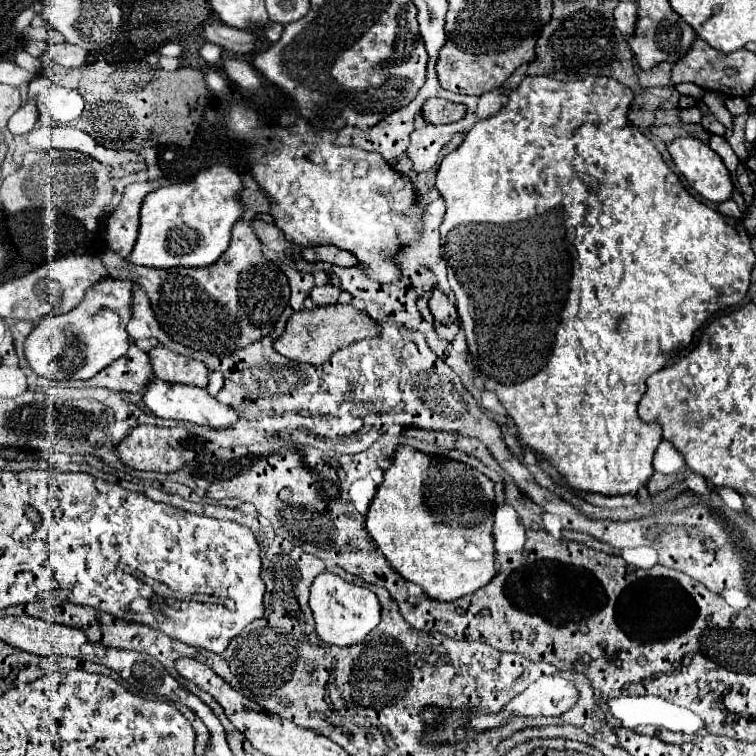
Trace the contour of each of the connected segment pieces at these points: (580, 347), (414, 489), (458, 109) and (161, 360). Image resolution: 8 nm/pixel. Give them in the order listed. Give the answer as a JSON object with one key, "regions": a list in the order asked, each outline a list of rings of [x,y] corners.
{"regions":[[[[525,76],[523,82],[519,84],[519,88],[515,92],[509,92],[509,104],[505,108],[501,108],[497,114],[493,114],[491,118],[475,124],[463,144],[453,150],[449,156],[443,158],[439,170],[437,170],[437,190],[441,194],[441,198],[445,200],[447,204],[447,212],[445,212],[445,220],[441,224],[441,250],[443,250],[443,256],[447,260],[447,268],[449,268],[449,284],[451,284],[451,290],[455,294],[455,306],[457,306],[457,312],[459,312],[459,320],[461,320],[461,328],[465,332],[465,338],[467,338],[467,346],[469,346],[469,352],[473,356],[473,362],[475,362],[475,368],[479,370],[479,374],[483,376],[483,382],[485,382],[485,390],[491,390],[497,394],[499,402],[505,406],[505,410],[509,412],[509,416],[513,418],[515,426],[517,426],[517,436],[519,436],[519,442],[529,448],[531,452],[541,452],[545,458],[549,458],[553,462],[553,466],[561,472],[561,476],[565,478],[565,482],[575,488],[575,490],[585,490],[585,492],[599,492],[603,496],[619,496],[619,494],[635,494],[653,474],[653,454],[659,446],[659,442],[663,440],[661,436],[661,426],[657,426],[657,422],[643,422],[637,414],[637,406],[639,406],[639,400],[645,396],[645,380],[655,374],[657,370],[661,370],[667,360],[681,348],[685,348],[691,338],[693,338],[693,332],[717,310],[721,308],[727,308],[727,306],[733,306],[733,304],[739,304],[745,294],[747,294],[747,288],[751,284],[751,270],[753,270],[753,264],[755,264],[755,254],[751,250],[751,238],[749,234],[745,232],[745,226],[741,220],[737,218],[729,218],[729,216],[723,216],[719,214],[717,210],[709,208],[707,204],[699,202],[679,180],[679,176],[663,162],[661,154],[657,152],[655,144],[643,136],[637,128],[633,128],[629,122],[627,122],[627,110],[633,100],[633,92],[629,88],[625,88],[623,84],[619,84],[615,78],[597,78],[597,76],[589,76],[589,78],[583,78],[583,80],[573,80],[573,82],[561,82],[561,80],[553,80],[553,78],[545,78],[545,76]]],[[[397,446],[395,448],[395,454],[391,458],[391,466],[383,472],[383,482],[381,486],[377,488],[375,496],[373,496],[373,502],[369,506],[369,512],[367,512],[367,524],[365,528],[369,530],[369,534],[373,536],[373,542],[377,544],[377,548],[385,554],[387,562],[409,582],[413,584],[419,584],[423,588],[423,592],[429,596],[429,598],[435,598],[435,600],[443,600],[443,602],[453,602],[457,598],[463,598],[463,596],[469,596],[481,588],[485,588],[497,574],[497,568],[495,568],[495,538],[493,538],[493,520],[495,520],[495,490],[493,490],[493,480],[487,478],[485,474],[481,472],[475,472],[471,466],[459,462],[459,460],[453,460],[453,458],[445,458],[445,456],[429,456],[421,450],[415,450],[411,446]]],[[[429,98],[421,110],[423,118],[431,124],[459,122],[465,116],[465,112],[467,112],[467,108],[463,104],[455,104],[445,98]]],[[[155,346],[149,352],[153,374],[165,382],[179,382],[179,384],[193,384],[199,388],[207,386],[209,370],[203,362],[195,358],[187,358],[177,354],[165,346]]]]}

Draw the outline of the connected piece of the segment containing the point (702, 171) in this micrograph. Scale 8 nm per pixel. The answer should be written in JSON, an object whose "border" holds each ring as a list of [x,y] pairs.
{"border":[[[679,136],[675,140],[669,142],[667,146],[677,170],[685,176],[687,184],[691,188],[695,188],[703,198],[711,200],[711,202],[725,202],[731,198],[731,192],[733,192],[733,182],[731,182],[731,176],[729,176],[729,170],[725,168],[723,160],[719,158],[719,154],[715,150],[709,148],[709,144],[701,142],[699,138],[693,138],[693,136]]]}

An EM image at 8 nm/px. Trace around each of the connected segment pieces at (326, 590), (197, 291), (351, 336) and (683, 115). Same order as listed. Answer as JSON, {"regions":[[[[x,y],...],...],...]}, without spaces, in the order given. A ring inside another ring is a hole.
{"regions":[[[[323,572],[313,580],[313,616],[323,642],[335,646],[359,644],[379,624],[379,614],[379,598],[369,588],[349,584],[331,572]]],[[[239,220],[235,224],[233,238],[231,238],[231,244],[225,250],[225,254],[215,264],[205,266],[205,268],[169,268],[169,270],[145,268],[145,266],[137,266],[137,264],[129,262],[127,258],[121,258],[119,254],[113,254],[113,250],[109,250],[109,254],[103,254],[101,260],[103,260],[103,266],[107,268],[109,276],[131,280],[131,282],[137,282],[141,288],[145,288],[161,328],[165,332],[169,332],[169,336],[173,340],[177,340],[185,346],[191,346],[195,350],[207,350],[213,354],[231,354],[233,350],[239,350],[239,348],[263,338],[265,334],[269,334],[273,330],[277,318],[281,316],[283,308],[289,302],[287,276],[283,274],[281,268],[279,268],[279,274],[275,274],[277,266],[263,256],[263,244],[257,238],[253,224],[249,220]]],[[[331,304],[331,306],[315,306],[313,310],[301,310],[295,312],[287,320],[285,332],[273,342],[273,350],[283,354],[285,358],[291,358],[295,362],[305,364],[323,364],[329,360],[329,356],[345,348],[357,340],[371,338],[379,334],[379,326],[363,312],[353,308],[351,304]]],[[[679,108],[677,112],[679,112],[679,120],[681,120],[683,124],[693,124],[693,122],[699,122],[699,120],[701,120],[701,116],[703,116],[699,108],[687,108],[687,110]]]]}

